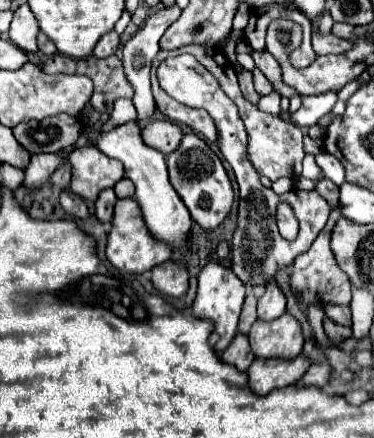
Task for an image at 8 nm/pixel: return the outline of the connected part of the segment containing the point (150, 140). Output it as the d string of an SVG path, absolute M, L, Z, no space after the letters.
M153 121L153 123L147 123L143 127L141 135L143 135L143 141L149 147L161 151L163 155L173 153L179 147L181 139L183 139L181 129L175 123L171 123L171 121Z

